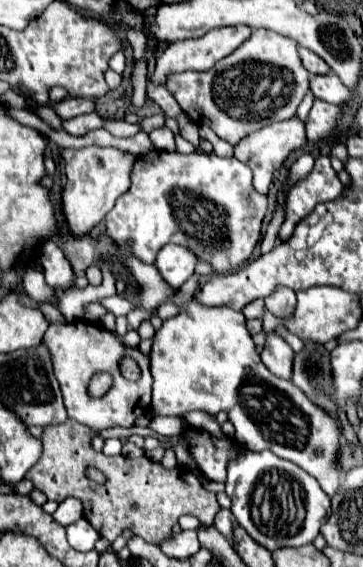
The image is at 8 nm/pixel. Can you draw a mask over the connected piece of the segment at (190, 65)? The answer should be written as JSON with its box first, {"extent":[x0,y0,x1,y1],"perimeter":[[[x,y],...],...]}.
{"extent":[149,25,251,85],"perimeter":[[[239,25],[239,27],[219,27],[219,29],[211,29],[203,37],[197,37],[197,39],[175,41],[175,43],[167,45],[165,51],[161,53],[161,57],[157,59],[155,69],[149,75],[149,81],[153,85],[165,85],[165,81],[167,81],[167,77],[171,73],[181,73],[181,71],[207,71],[219,59],[223,59],[229,53],[233,53],[245,39],[249,39],[249,35],[251,35],[251,29],[247,25]]]}

